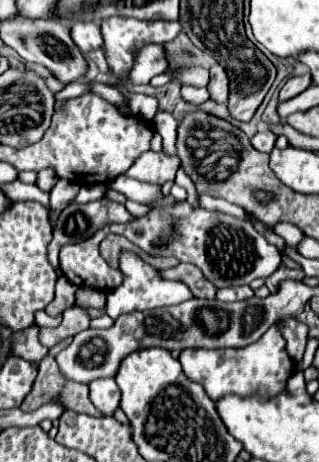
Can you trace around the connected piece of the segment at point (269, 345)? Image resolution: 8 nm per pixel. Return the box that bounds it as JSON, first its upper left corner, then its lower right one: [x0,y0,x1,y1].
[180,324,294,400]

